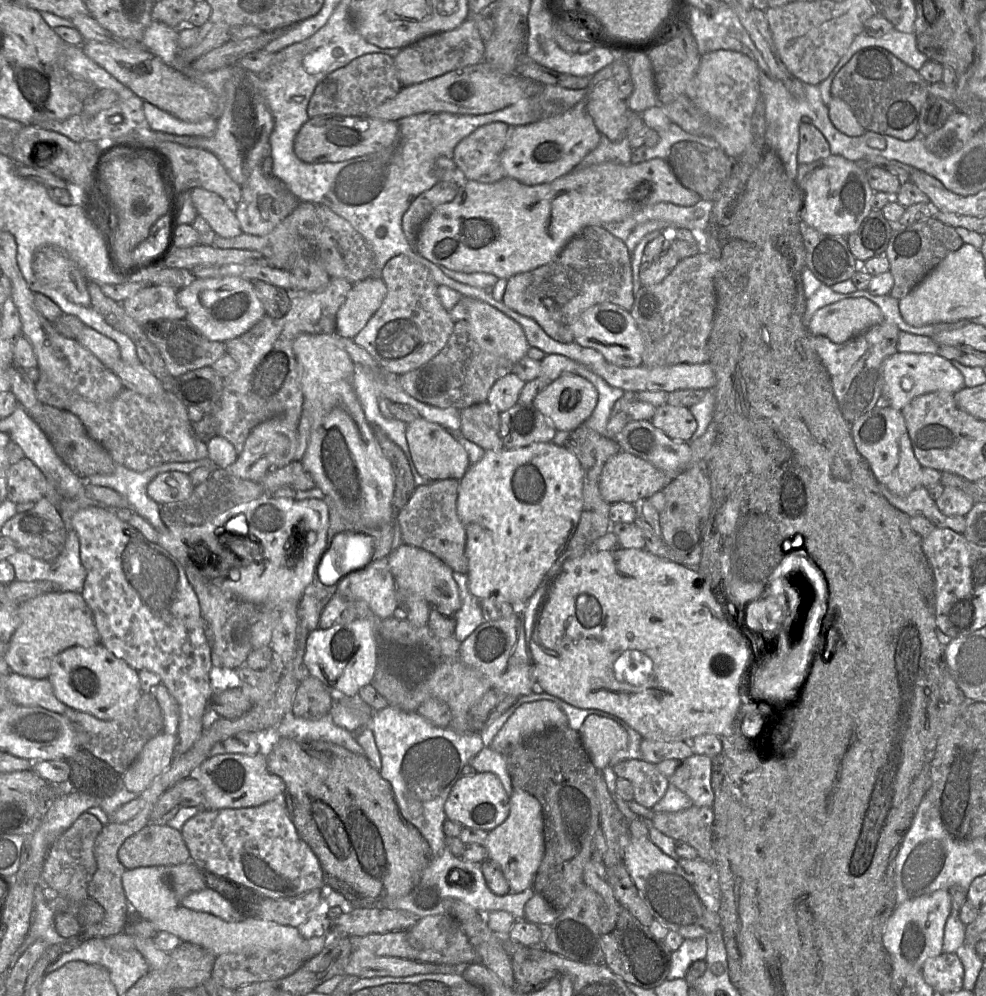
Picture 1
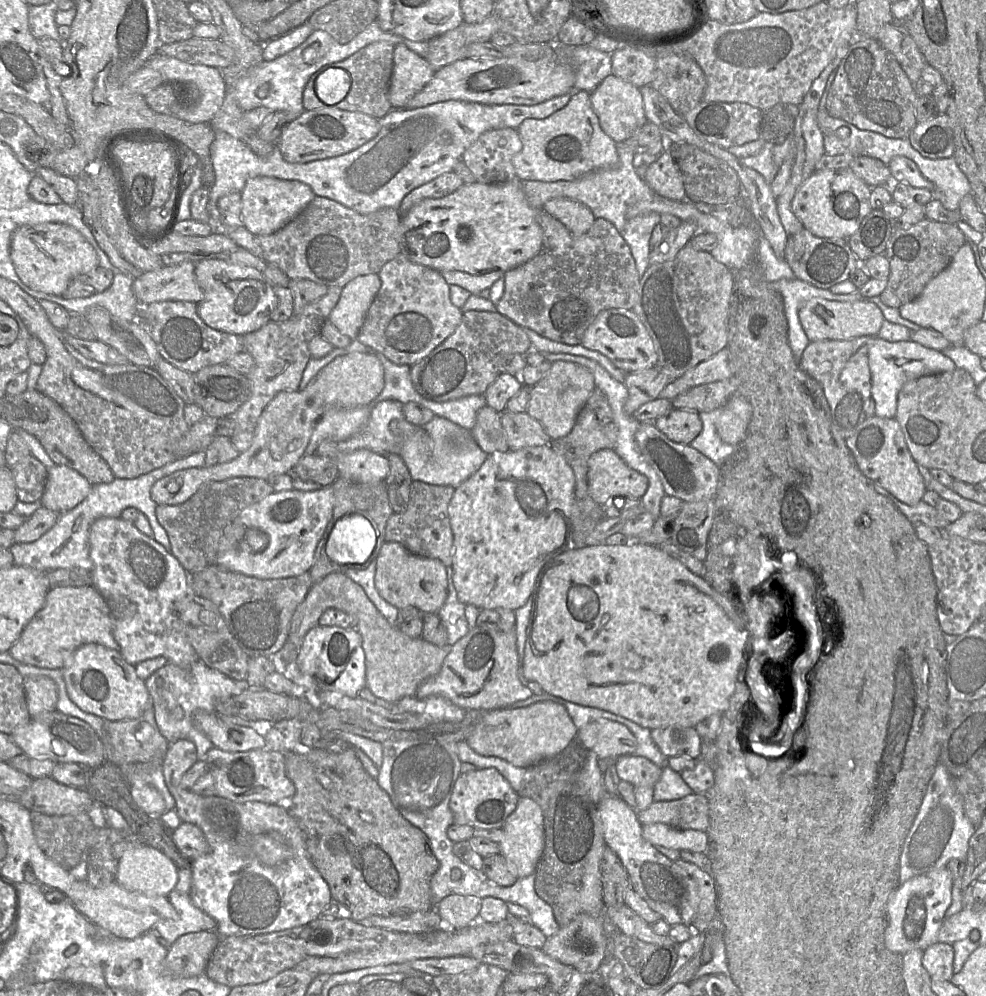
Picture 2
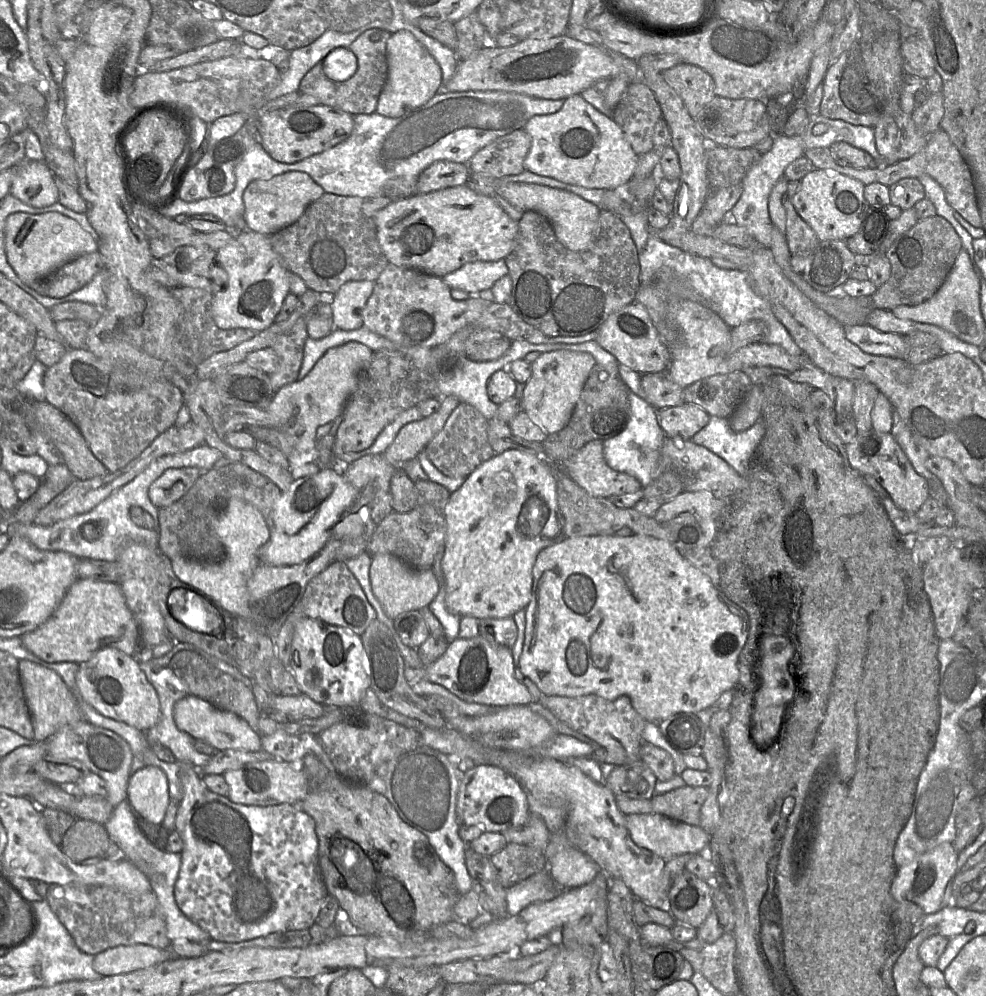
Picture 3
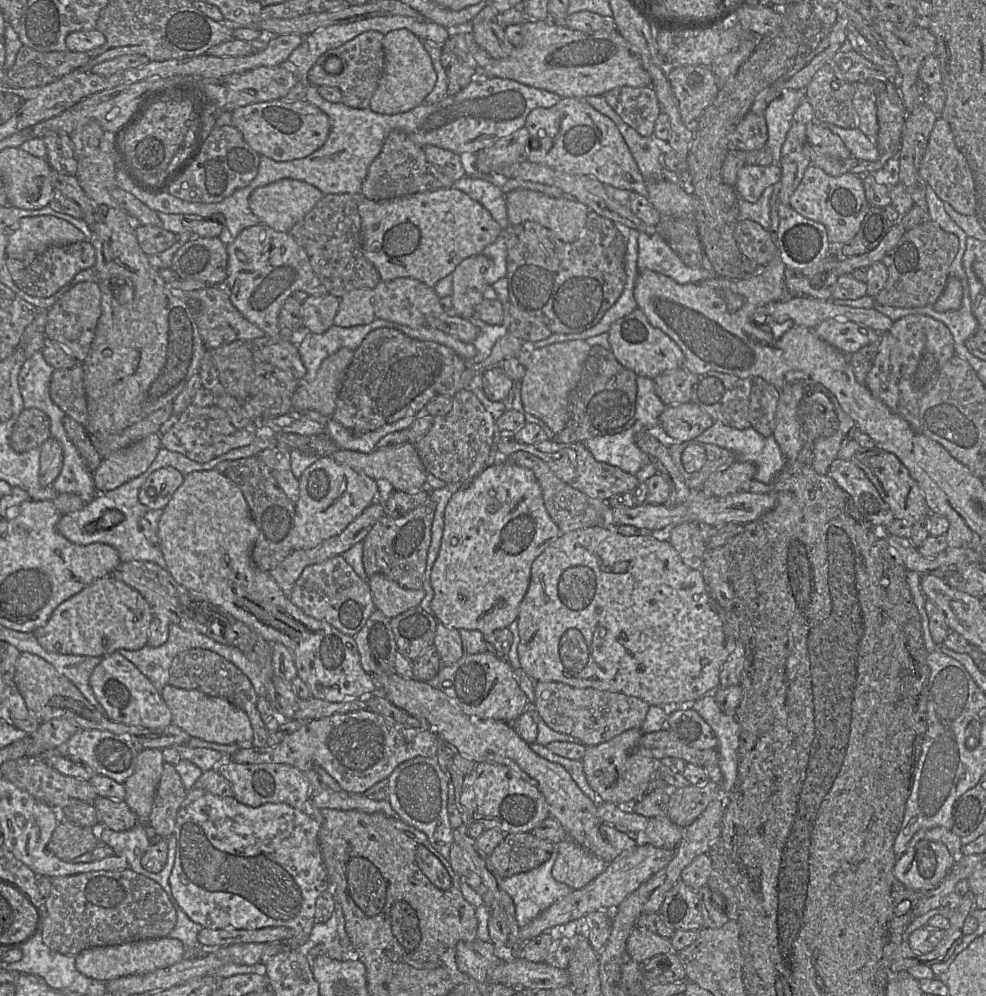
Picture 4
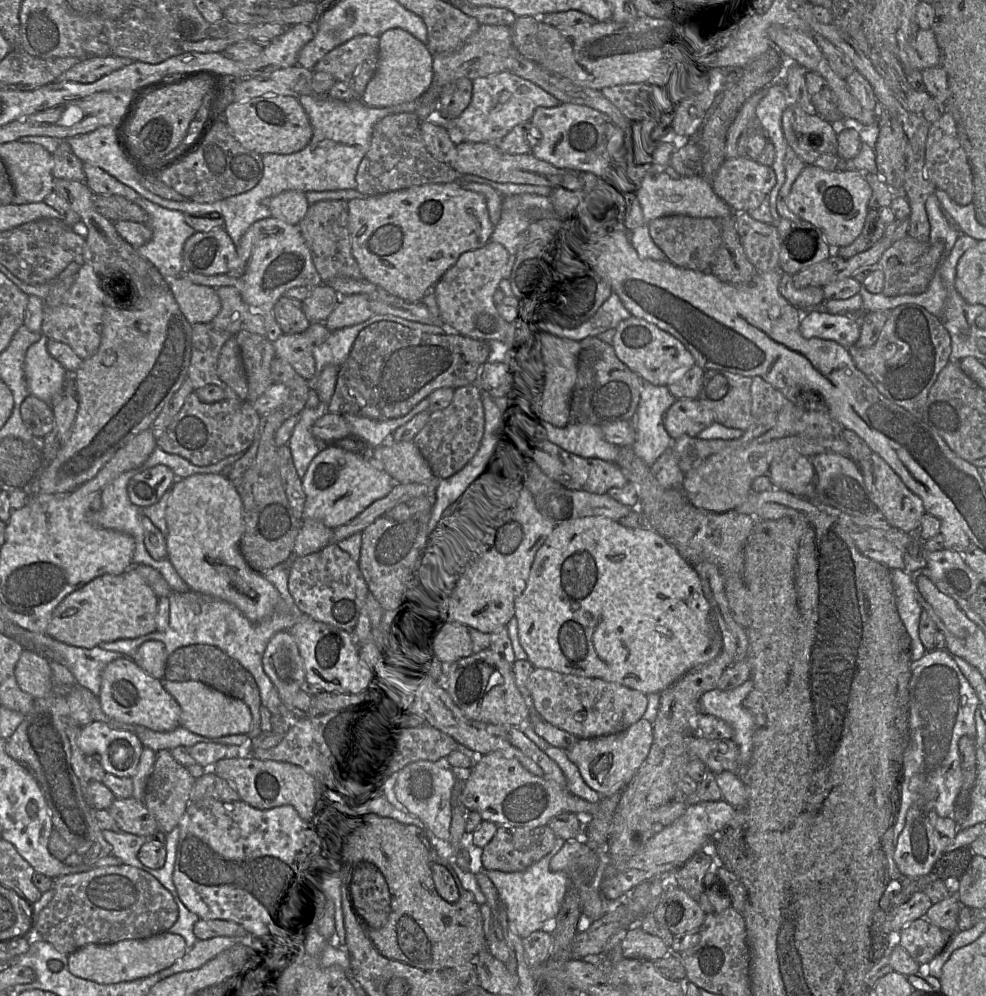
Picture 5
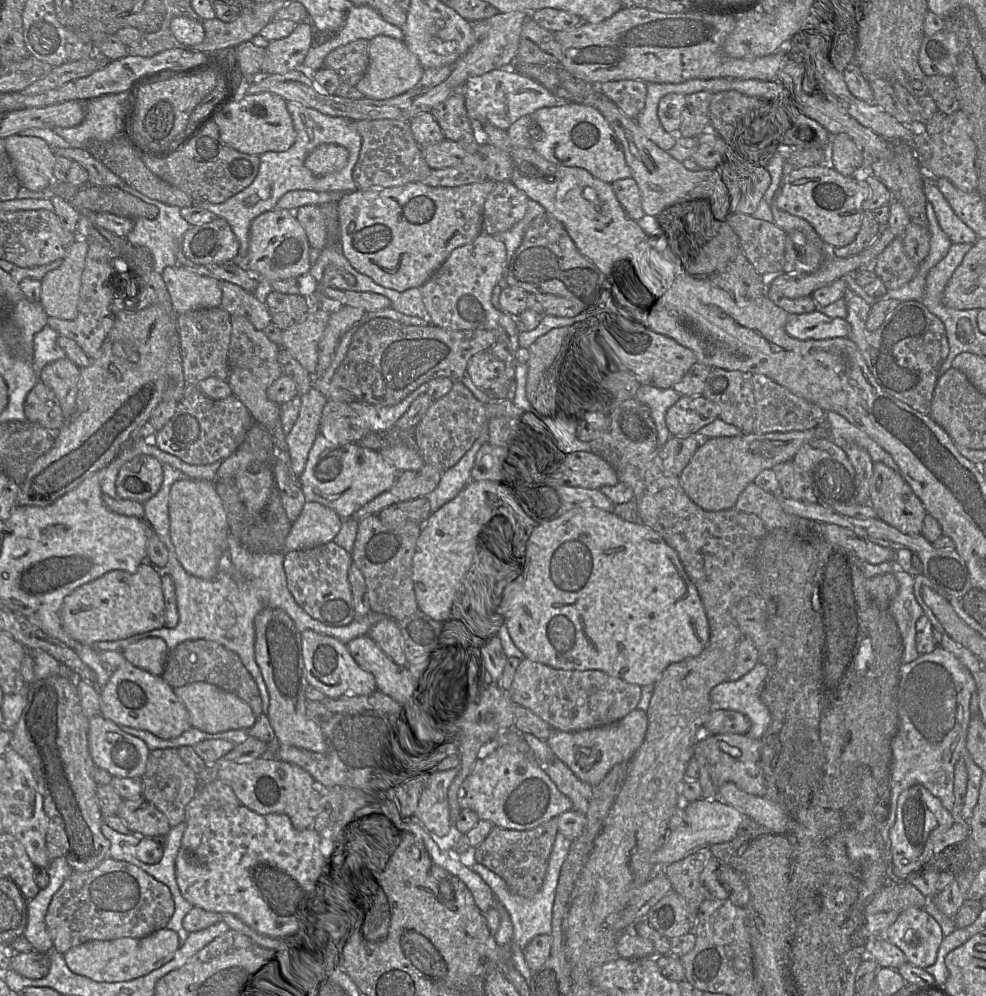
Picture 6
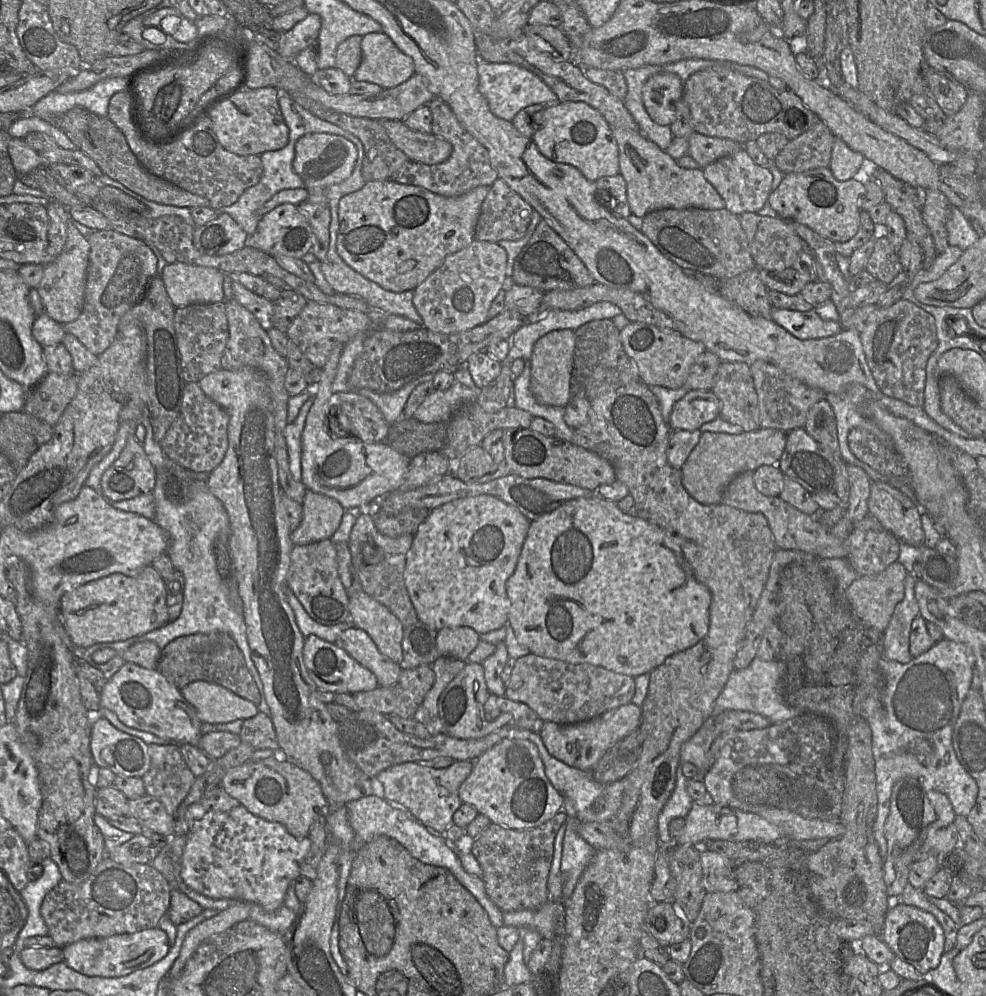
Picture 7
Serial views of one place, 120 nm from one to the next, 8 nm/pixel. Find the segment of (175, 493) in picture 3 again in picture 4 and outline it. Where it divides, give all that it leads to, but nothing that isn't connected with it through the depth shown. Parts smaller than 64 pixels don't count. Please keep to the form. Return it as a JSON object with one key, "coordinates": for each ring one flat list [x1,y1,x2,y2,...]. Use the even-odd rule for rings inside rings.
{"coordinates":[[160,468,151,473,141,485,138,499,149,509,164,509,184,478,185,475,176,468]]}

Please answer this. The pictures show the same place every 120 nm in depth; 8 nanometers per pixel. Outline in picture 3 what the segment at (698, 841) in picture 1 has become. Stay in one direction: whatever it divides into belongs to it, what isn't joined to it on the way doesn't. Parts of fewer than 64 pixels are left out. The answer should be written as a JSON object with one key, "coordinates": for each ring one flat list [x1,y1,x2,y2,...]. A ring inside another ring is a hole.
{"coordinates":[[683,786,651,798,652,814,699,826,700,811,708,796,708,787]]}

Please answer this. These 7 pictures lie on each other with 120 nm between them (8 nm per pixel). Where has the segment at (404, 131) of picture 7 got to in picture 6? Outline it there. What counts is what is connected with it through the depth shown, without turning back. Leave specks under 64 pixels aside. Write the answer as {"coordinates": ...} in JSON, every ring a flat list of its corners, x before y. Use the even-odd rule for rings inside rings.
{"coordinates":[[444,139,435,144,420,145,423,157,431,169,445,169,461,165,466,150,457,142]]}

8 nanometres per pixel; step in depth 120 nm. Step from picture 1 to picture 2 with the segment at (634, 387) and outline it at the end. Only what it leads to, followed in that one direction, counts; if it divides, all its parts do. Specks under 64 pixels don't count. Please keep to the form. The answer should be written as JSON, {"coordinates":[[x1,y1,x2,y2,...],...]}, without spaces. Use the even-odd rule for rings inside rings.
{"coordinates":[[723,348,710,359,685,372,681,377,690,388,725,380,733,376,727,348]]}

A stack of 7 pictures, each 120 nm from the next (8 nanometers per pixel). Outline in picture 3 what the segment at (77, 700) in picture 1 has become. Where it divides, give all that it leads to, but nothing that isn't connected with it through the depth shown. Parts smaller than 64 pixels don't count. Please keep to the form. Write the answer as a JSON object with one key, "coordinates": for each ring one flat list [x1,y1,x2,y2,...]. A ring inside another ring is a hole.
{"coordinates":[[100,648,90,660,80,663,76,683,82,699,105,717,143,732,154,727,161,718,158,694,140,669,138,659,116,648]]}

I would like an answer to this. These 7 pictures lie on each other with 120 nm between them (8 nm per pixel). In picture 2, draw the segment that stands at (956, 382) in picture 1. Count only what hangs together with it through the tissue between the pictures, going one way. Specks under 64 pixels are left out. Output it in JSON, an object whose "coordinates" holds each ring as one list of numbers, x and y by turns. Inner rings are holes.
{"coordinates":[[878,336,872,337,868,359,875,415,881,418,895,418,898,394,907,382,925,375,950,372,957,368,954,362,942,351,925,347,913,340,890,342]]}

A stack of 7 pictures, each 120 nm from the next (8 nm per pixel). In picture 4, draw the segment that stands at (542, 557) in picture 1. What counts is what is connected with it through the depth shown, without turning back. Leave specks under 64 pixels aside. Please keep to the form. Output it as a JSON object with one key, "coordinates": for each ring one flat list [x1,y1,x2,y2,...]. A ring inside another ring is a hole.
{"coordinates":[[499,460,485,467,477,476,457,491,450,499,444,513,444,529,438,556,433,564,430,582,434,591,431,600,432,614,447,628,478,630,483,635,508,627,518,616,520,602,523,599,530,582,531,566,534,559,561,534,558,526,549,516,541,487,534,473,525,467]]}

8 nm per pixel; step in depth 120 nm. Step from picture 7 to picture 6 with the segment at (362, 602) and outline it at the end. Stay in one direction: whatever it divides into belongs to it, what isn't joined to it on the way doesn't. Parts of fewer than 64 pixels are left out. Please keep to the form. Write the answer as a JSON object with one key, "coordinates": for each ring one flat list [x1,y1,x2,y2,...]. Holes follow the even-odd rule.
{"coordinates":[[385,618,374,624,367,634,377,646,397,665,405,667,408,663,403,652,398,622]]}

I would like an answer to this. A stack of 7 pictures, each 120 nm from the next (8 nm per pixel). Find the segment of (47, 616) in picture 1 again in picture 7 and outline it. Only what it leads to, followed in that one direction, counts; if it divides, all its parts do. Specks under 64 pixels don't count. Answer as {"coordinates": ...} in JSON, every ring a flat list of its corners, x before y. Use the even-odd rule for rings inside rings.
{"coordinates":[[152,565,136,576,110,574,64,593,60,602,60,616,74,649,144,635,169,622,166,580]]}

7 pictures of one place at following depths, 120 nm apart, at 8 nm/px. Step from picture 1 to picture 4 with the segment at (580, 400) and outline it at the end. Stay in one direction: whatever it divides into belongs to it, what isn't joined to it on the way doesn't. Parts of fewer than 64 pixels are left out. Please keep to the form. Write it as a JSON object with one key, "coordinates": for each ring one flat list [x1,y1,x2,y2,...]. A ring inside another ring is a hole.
{"coordinates":[[585,340,556,342,533,350,532,362,526,367,521,384,521,399,524,409,544,422,555,434,561,432,569,418,570,395,577,386,583,366,589,355,591,346]]}

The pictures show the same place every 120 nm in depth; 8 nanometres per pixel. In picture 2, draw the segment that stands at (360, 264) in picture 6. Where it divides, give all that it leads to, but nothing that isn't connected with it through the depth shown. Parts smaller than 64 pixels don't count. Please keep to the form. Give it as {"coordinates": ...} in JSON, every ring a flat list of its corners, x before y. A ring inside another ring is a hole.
{"coordinates":[[520,180,499,184,463,184,445,197,420,201,401,218,398,227,400,254,414,263,439,272,461,271,472,275,492,271,506,272,532,259,540,251,543,233,538,214,539,210,529,205]]}

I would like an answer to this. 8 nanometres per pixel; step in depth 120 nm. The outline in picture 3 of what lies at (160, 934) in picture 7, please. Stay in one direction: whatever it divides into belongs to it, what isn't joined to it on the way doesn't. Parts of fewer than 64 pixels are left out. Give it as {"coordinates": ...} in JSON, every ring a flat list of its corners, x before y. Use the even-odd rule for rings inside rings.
{"coordinates":[[138,944,117,946,94,955,93,968,101,976,112,976,155,966,173,957,170,949]]}

